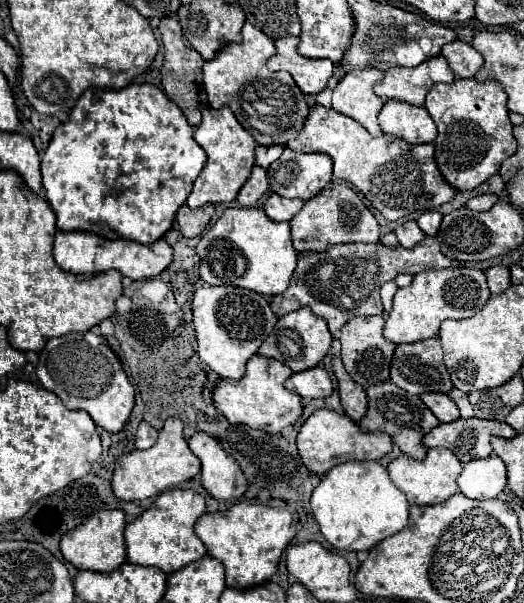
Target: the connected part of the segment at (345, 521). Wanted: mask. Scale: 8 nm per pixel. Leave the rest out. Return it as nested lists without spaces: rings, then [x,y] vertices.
[[[344,462],[322,476],[314,488],[310,506],[322,536],[338,550],[370,550],[384,538],[400,532],[408,524],[408,500],[394,486],[384,466],[378,462]]]

